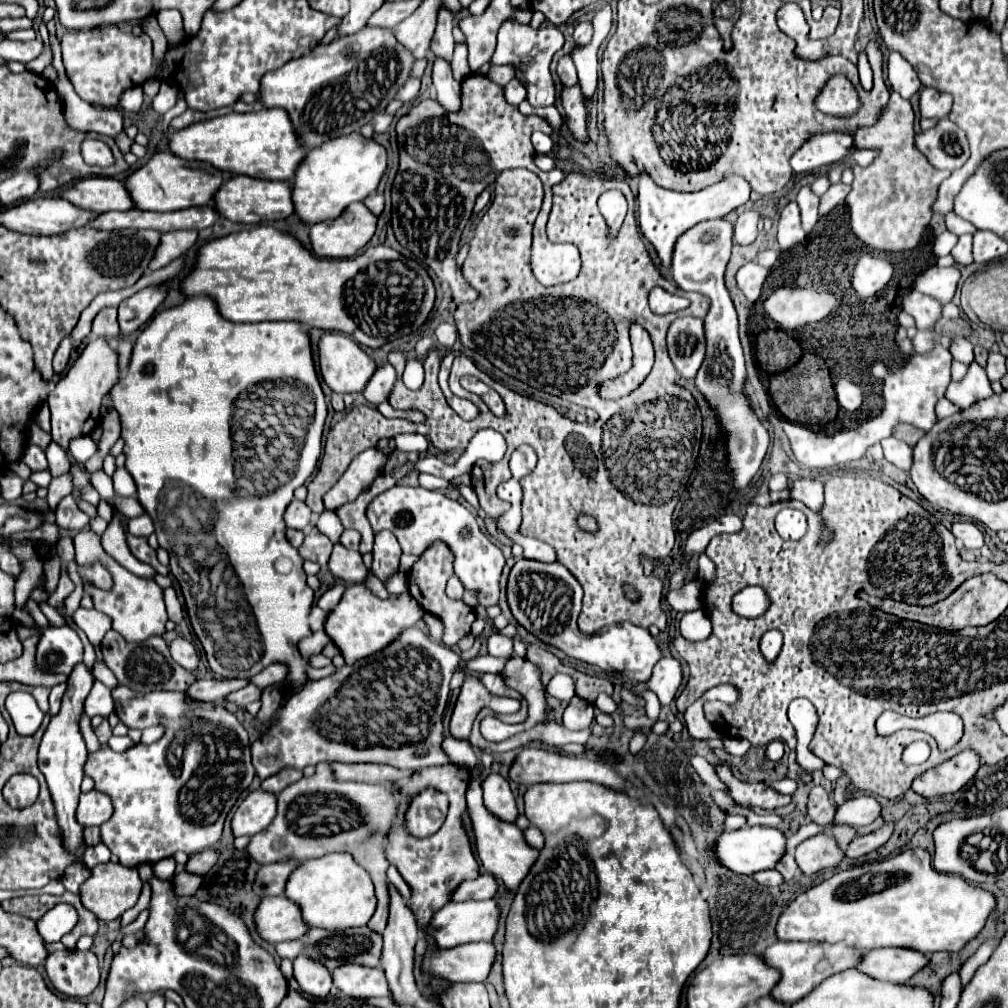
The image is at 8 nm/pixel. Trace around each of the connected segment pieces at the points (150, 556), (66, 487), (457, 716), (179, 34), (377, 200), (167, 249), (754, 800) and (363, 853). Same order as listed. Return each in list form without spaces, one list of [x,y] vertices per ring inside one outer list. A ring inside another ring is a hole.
[[[128,534],[126,538],[128,538],[128,546],[130,546],[132,554],[134,554],[140,562],[150,564],[156,572],[160,572],[160,574],[168,576],[168,568],[166,568],[166,566],[162,566],[162,564],[156,560],[156,552],[148,546],[146,538],[136,538],[136,536],[132,536],[132,534]]]
[[[70,474],[52,478],[50,486],[48,486],[48,510],[54,512],[58,508],[58,504],[62,502],[62,498],[66,498],[72,492],[72,480]]]
[[[468,674],[464,678],[460,696],[454,706],[454,714],[450,720],[450,734],[454,738],[468,738],[472,724],[482,708],[490,708],[497,714],[512,714],[520,709],[520,702],[514,698],[488,694],[478,676]]]
[[[177,9],[158,12],[157,21],[168,41],[178,43],[185,38],[182,15]]]
[[[370,194],[366,200],[364,200],[364,204],[368,206],[368,210],[372,210],[372,214],[380,214],[382,212],[382,208],[384,208],[384,198],[380,196],[380,194]]]
[[[174,230],[174,232],[162,234],[160,246],[156,248],[156,254],[152,256],[150,268],[158,270],[158,268],[166,266],[174,258],[182,256],[188,248],[192,248],[196,244],[196,240],[198,240],[196,230]]]
[[[726,774],[724,782],[730,788],[730,796],[742,806],[760,806],[764,810],[774,810],[790,804],[792,796],[784,796],[776,792],[768,782],[746,782],[738,780],[732,774]]]
[[[326,762],[316,766],[310,778],[302,778],[292,786],[286,786],[278,798],[278,810],[268,828],[250,838],[248,856],[254,862],[270,864],[284,860],[310,860],[330,852],[348,852],[368,870],[376,886],[378,908],[368,922],[370,930],[384,932],[388,920],[388,860],[384,856],[384,838],[396,816],[396,798],[382,784],[358,784],[336,782]]]

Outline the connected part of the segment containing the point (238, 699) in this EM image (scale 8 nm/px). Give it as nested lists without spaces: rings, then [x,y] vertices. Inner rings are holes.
[[[248,684],[248,686],[244,686],[244,688],[240,688],[240,690],[232,692],[232,694],[228,694],[228,696],[226,696],[226,700],[234,702],[234,704],[238,704],[238,706],[246,706],[248,702],[258,700],[258,698],[260,698],[260,692],[262,692],[262,690],[260,690],[258,686]]]

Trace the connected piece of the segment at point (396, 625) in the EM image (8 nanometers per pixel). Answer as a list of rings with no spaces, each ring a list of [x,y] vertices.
[[[364,580],[360,584],[352,584],[344,592],[338,606],[328,614],[326,634],[340,648],[346,664],[352,664],[360,658],[378,654],[378,650],[384,650],[384,646],[390,646],[400,636],[400,630],[414,626],[422,618],[422,614],[422,606],[408,592],[388,600],[380,600],[366,588]]]

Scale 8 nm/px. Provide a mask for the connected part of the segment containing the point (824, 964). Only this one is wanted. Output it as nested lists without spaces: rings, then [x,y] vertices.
[[[774,942],[764,950],[762,954],[764,962],[768,966],[780,970],[780,982],[772,990],[772,998],[778,1002],[784,1002],[786,1006],[798,1002],[804,998],[814,986],[818,986],[824,978],[838,974],[842,970],[854,968],[860,960],[860,950],[852,950],[848,942],[838,942],[838,944],[826,944],[826,942]]]

